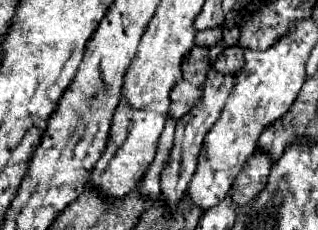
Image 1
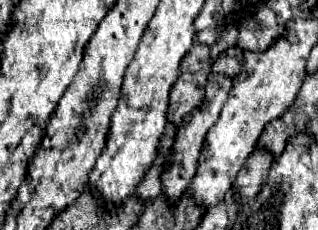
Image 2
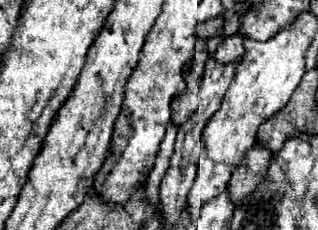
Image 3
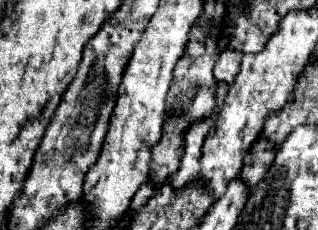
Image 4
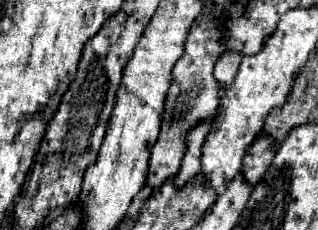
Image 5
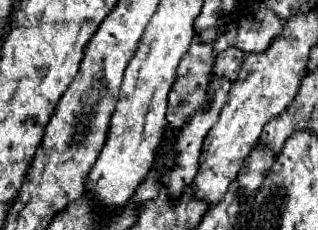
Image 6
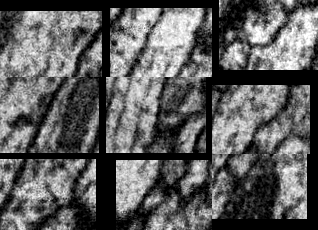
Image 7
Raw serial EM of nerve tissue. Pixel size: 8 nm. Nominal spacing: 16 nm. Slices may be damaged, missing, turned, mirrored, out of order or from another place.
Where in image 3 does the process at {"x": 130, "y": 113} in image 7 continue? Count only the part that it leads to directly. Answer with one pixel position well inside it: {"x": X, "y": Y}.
{"x": 142, "y": 123}

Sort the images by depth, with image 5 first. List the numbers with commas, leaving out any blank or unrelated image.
5, 4, 7, 6, 2, 1, 3

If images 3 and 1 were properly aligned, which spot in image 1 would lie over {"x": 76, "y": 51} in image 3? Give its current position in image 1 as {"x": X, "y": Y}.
{"x": 75, "y": 42}

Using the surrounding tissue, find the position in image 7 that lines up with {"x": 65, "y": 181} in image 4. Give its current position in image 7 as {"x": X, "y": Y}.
{"x": 55, "y": 186}

